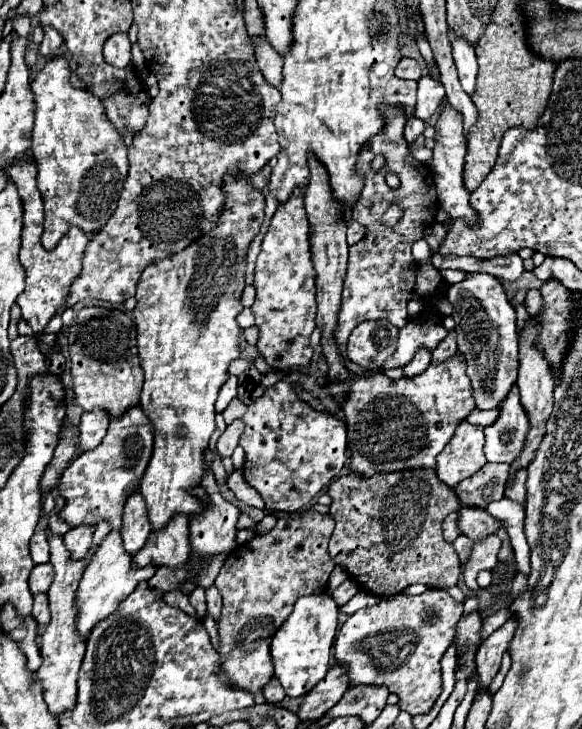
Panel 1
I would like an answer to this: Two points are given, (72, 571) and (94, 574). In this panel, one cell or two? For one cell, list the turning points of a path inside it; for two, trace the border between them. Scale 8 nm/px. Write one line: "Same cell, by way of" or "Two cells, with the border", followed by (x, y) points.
Two cells, with the border (85, 639), (83, 636), (80, 636), (79, 632), (76, 632), (76, 590), (78, 590), (79, 583), (83, 578), (83, 573), (86, 569), (86, 563)

